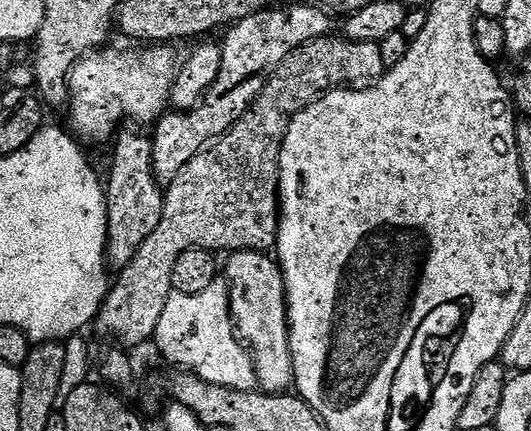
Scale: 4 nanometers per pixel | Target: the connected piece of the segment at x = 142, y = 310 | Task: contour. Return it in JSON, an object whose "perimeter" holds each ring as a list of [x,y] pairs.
{"perimeter":[[[332,33],[323,39],[312,39],[302,44],[278,69],[268,78],[268,84],[262,89],[252,107],[239,119],[222,138],[217,139],[211,147],[198,157],[194,157],[178,173],[178,177],[167,184],[162,209],[162,221],[158,221],[158,229],[146,237],[142,249],[130,261],[130,265],[115,276],[104,303],[100,307],[98,324],[104,335],[112,339],[121,339],[123,346],[133,349],[155,336],[158,320],[162,317],[162,309],[166,309],[168,296],[172,294],[172,274],[174,261],[186,253],[191,247],[201,247],[203,251],[213,253],[233,253],[238,251],[257,251],[268,253],[276,246],[278,229],[280,228],[280,154],[286,133],[290,129],[290,121],[302,109],[312,104],[313,99],[326,91],[348,89],[353,85],[368,85],[382,78],[386,70],[382,61],[379,43],[354,41],[339,34]]]}

